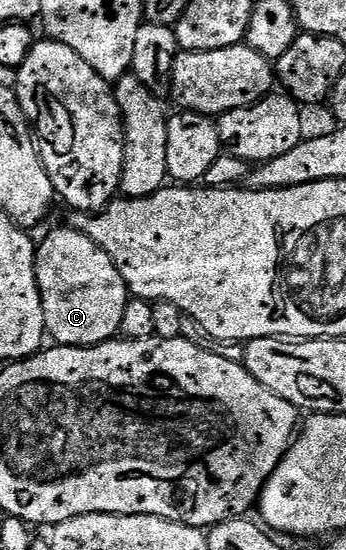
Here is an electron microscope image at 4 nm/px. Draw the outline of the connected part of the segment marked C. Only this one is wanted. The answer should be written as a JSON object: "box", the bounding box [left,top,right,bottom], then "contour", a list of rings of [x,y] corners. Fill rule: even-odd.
{"box":[34,227,128,345],"contour":[[[63,227],[54,229],[43,241],[39,240],[34,255],[38,290],[42,296],[46,331],[59,345],[99,345],[101,341],[111,340],[121,330],[124,307],[128,300],[128,290],[116,263],[112,263],[105,251],[88,235],[79,229]]]}

